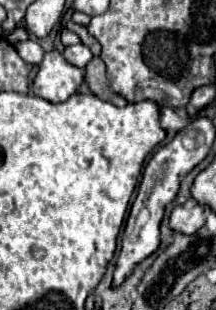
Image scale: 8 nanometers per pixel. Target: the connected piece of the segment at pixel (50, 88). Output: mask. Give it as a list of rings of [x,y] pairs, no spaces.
[[[59,51],[45,53],[37,77],[33,79],[35,95],[51,103],[69,99],[83,81],[83,69],[71,65]]]

